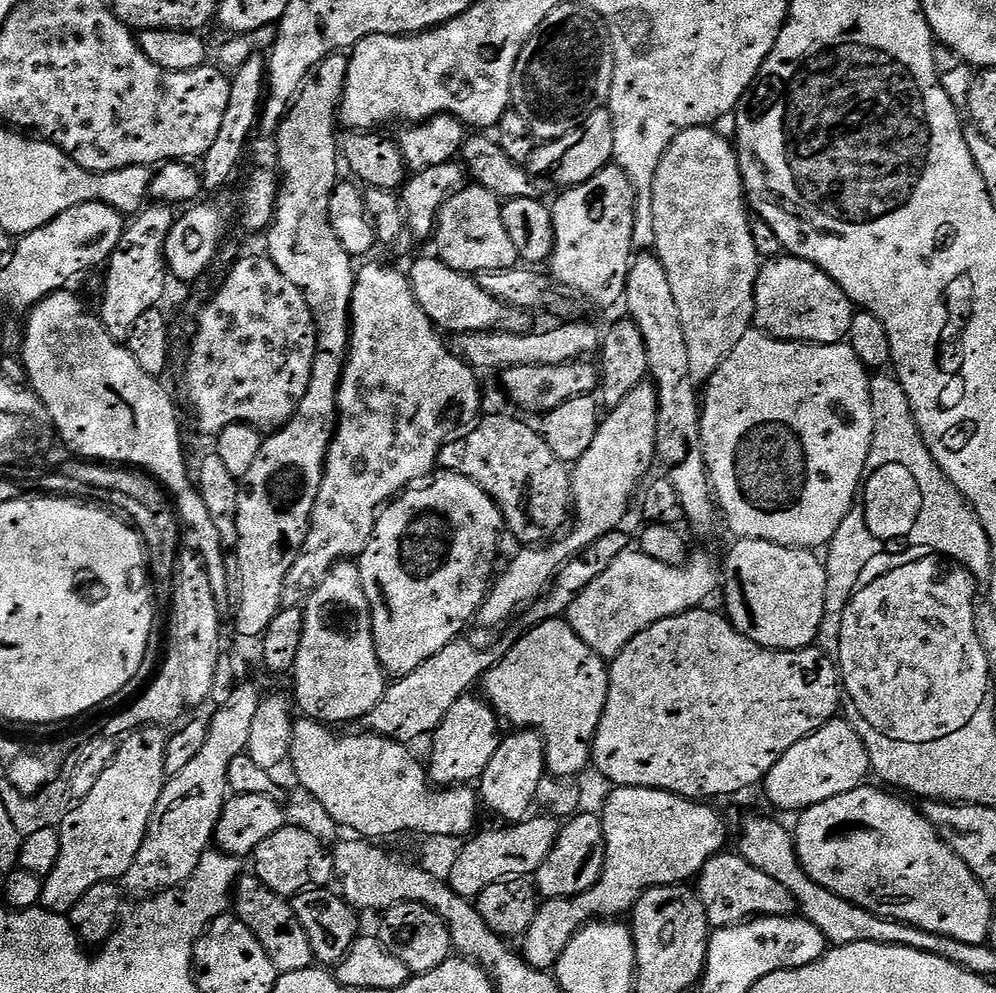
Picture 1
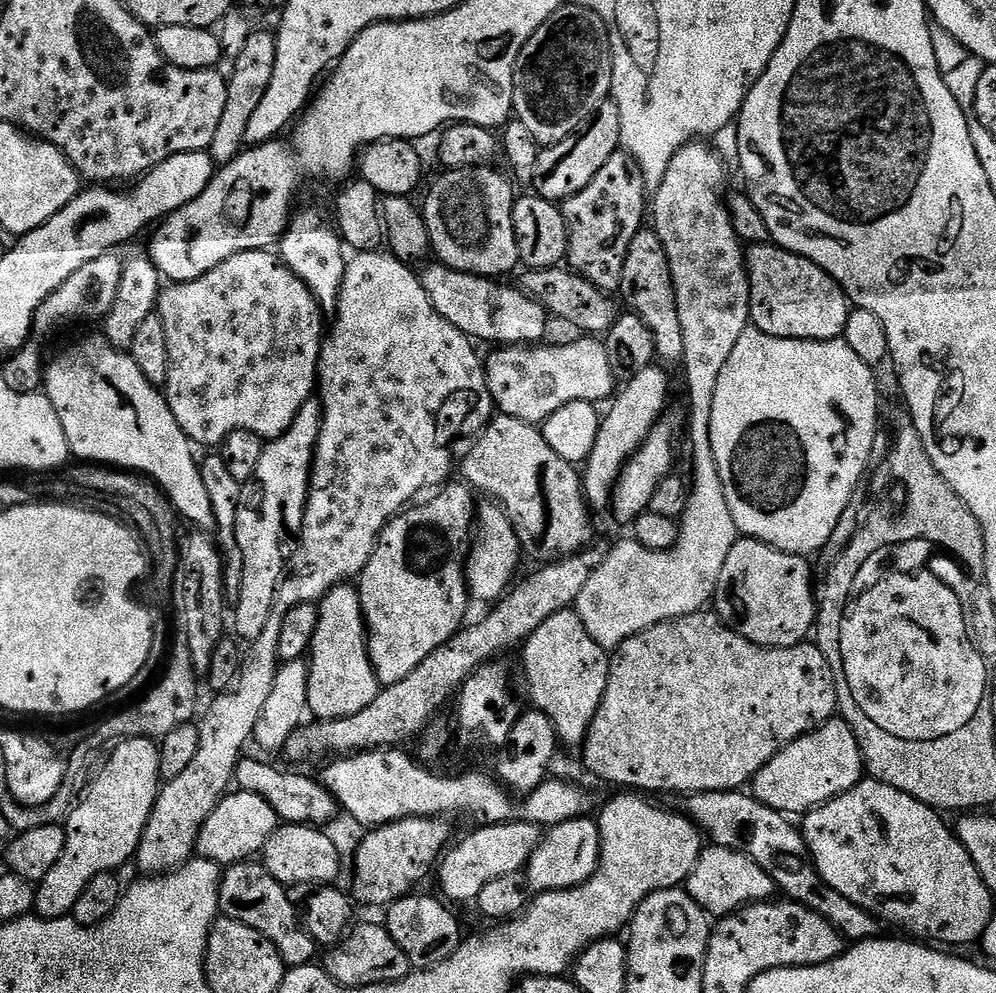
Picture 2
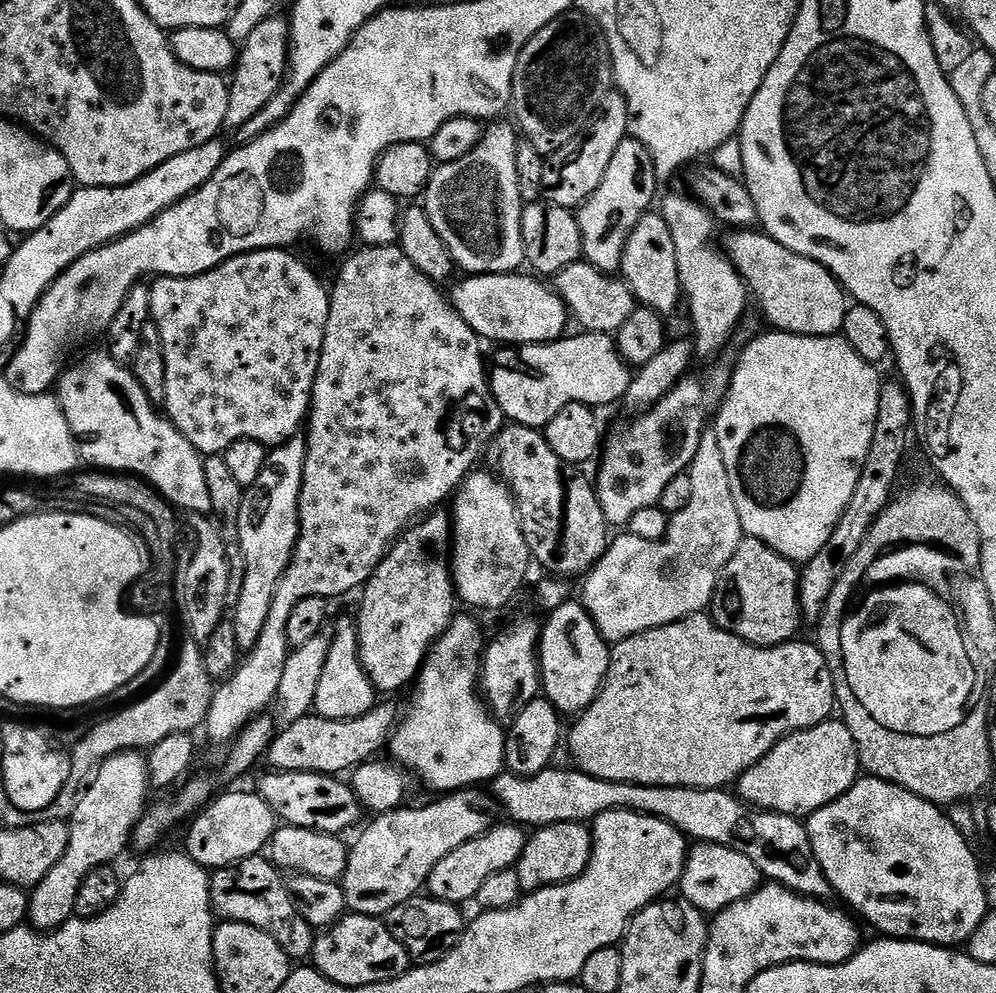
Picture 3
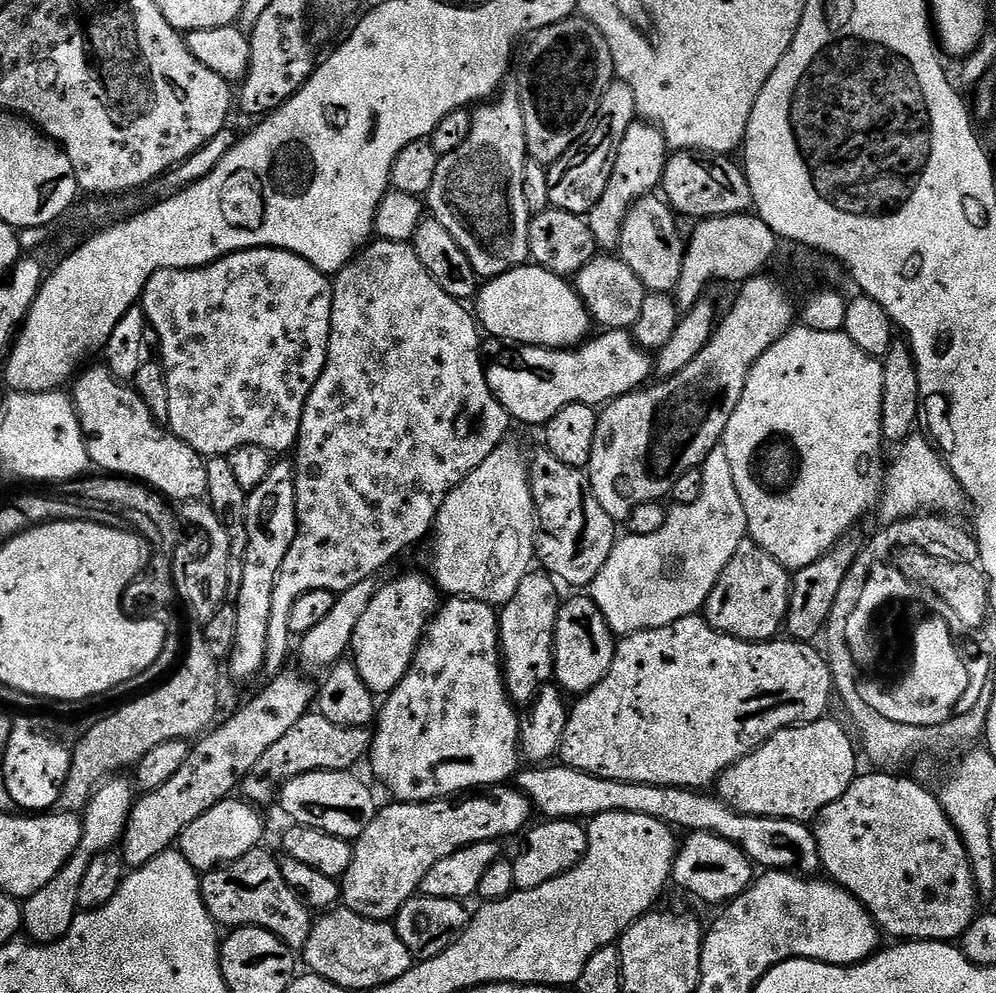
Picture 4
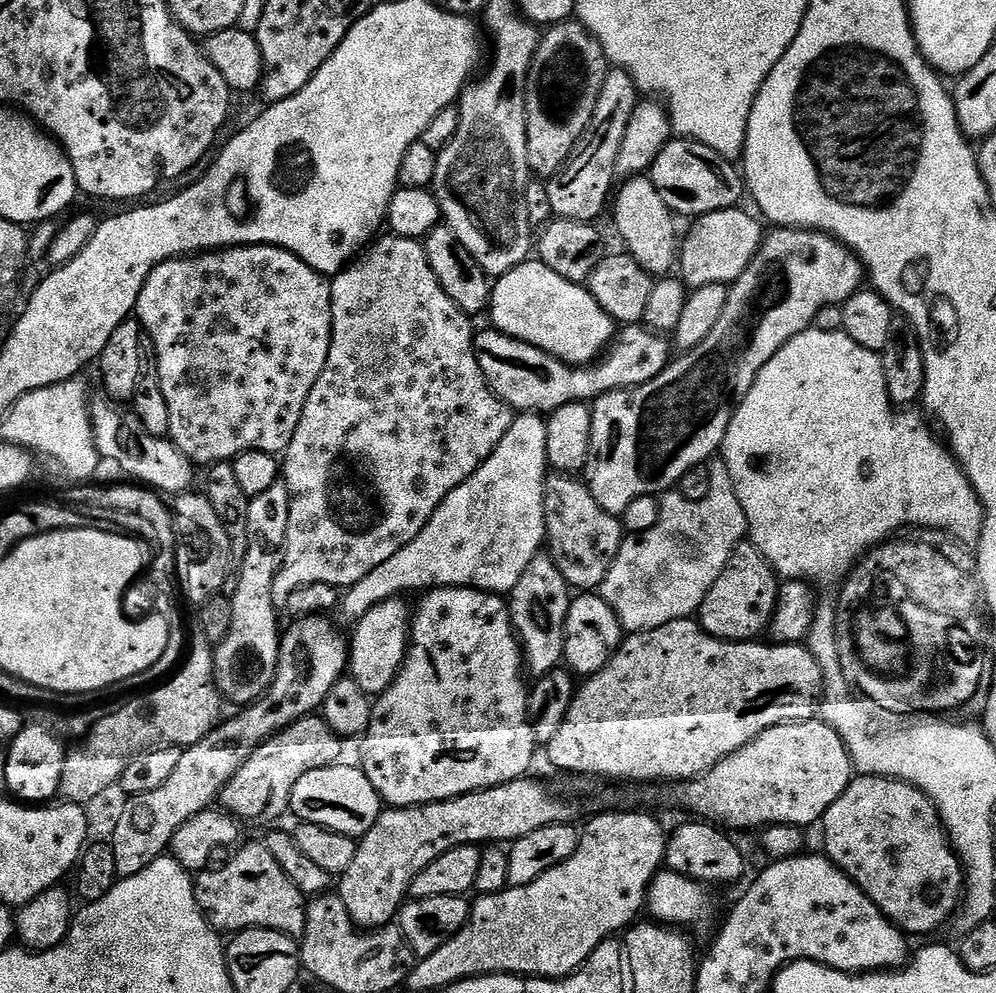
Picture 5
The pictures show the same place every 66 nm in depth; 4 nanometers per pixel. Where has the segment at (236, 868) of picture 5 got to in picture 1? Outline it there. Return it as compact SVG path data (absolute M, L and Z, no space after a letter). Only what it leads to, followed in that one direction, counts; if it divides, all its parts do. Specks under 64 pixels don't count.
M255 874L241 875L234 889L234 915L246 926L250 926L257 938L267 949L280 972L293 972L313 967L316 955L306 938L306 930L292 913L291 903L285 897L274 894Z

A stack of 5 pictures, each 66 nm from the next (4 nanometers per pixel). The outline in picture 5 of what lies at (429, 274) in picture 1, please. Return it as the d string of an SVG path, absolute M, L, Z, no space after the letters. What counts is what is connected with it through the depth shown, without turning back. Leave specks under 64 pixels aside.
M529 258L499 277L492 285L490 301L491 327L516 340L541 348L557 356L563 364L587 366L599 361L612 343L618 325L598 306L583 284L575 284L562 274L554 274L539 258Z

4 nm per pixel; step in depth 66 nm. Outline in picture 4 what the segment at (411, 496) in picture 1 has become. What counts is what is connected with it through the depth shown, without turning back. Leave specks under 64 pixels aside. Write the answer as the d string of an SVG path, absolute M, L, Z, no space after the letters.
M396 576L393 580L381 583L377 587L374 598L370 598L370 606L366 606L362 618L358 618L358 626L354 626L350 659L355 664L362 682L372 691L377 698L386 698L406 678L406 674L412 665L412 659L416 653L416 647L424 636L424 629L428 627L428 621L436 615L438 607L438 589L431 579L423 580L420 576Z

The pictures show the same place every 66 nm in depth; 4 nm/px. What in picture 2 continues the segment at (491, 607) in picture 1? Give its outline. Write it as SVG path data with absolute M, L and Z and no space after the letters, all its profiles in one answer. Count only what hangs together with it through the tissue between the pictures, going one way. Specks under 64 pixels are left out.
M659 367L647 368L623 381L622 387L611 397L607 405L608 412L606 408L603 413L598 442L594 442L594 450L582 468L584 499L587 500L589 509L607 509L611 505L612 491L624 464L639 450L642 442L646 442L652 427L665 415L664 406L668 402L668 391L671 390L672 384L663 372L665 369Z

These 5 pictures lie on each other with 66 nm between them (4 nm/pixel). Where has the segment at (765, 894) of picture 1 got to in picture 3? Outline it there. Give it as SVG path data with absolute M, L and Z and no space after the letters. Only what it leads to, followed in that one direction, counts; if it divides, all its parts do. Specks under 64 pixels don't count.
M696 842L688 849L688 861L682 870L678 892L698 911L715 914L755 892L761 883L762 877L758 866L754 866L754 862L746 858L746 854L738 854L738 850L730 850L730 846Z

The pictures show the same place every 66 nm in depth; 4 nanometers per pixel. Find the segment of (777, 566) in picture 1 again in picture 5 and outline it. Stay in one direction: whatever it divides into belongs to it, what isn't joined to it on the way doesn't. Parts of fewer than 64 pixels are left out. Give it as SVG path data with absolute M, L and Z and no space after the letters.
M741 542L730 554L730 562L726 562L722 574L718 574L718 582L710 586L701 602L698 623L705 632L719 640L755 641L759 637L756 635L767 629L779 593L778 577L768 559L752 543Z

